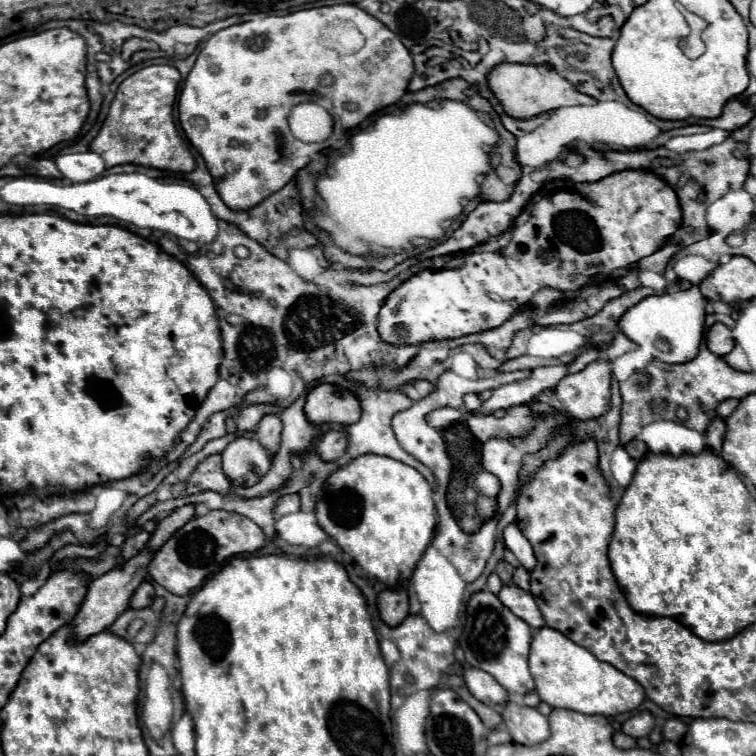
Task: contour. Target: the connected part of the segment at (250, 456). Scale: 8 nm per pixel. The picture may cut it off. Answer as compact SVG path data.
M235 438L221 454L223 474L233 486L253 486L269 470L271 458L255 438Z

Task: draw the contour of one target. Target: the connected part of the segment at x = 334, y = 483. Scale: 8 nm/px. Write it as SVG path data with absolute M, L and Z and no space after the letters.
M365 454L329 476L317 494L321 528L347 552L371 580L395 588L407 582L431 544L437 512L433 490L411 466L387 456Z

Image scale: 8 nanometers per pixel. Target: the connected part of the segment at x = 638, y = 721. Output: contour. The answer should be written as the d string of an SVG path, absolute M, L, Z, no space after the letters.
M641 712L625 720L621 730L631 738L643 738L643 736L649 736L649 732L653 730L653 724L655 724L653 716L649 712Z

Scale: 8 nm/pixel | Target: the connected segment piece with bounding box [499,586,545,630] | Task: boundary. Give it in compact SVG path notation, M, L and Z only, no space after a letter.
M503 586L499 592L499 600L521 620L525 620L533 630L539 630L545 626L545 618L535 604L533 596L515 588L515 586Z

